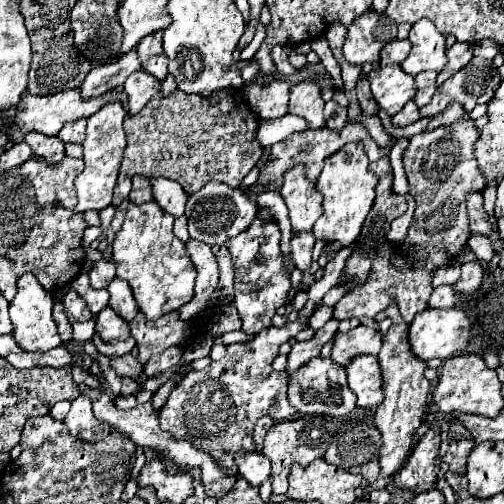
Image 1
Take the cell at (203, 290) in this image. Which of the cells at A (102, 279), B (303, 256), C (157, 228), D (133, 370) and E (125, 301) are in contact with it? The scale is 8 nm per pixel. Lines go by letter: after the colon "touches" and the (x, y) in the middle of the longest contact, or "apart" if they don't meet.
A: apart
B: apart
C: touches (195, 277)
D: apart
E: apart

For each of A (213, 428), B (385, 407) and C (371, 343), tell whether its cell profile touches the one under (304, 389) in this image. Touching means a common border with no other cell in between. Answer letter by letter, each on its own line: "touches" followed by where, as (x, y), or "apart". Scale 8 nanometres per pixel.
A: touches (288, 398)
B: apart
C: touches (336, 362)

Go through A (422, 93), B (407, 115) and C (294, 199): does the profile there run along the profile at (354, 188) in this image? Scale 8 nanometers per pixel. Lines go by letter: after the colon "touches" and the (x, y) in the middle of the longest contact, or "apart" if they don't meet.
A: apart
B: apart
C: touches (321, 204)

